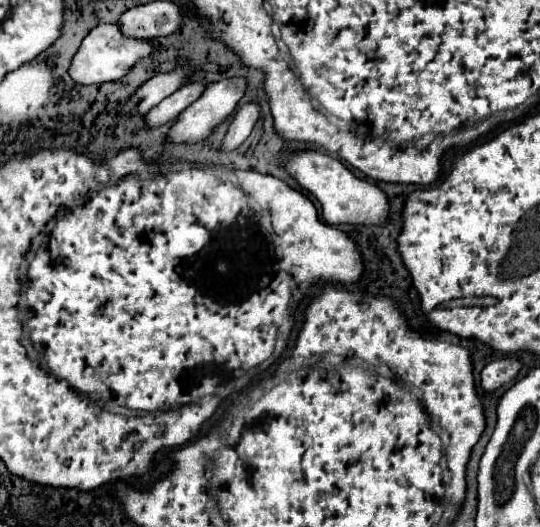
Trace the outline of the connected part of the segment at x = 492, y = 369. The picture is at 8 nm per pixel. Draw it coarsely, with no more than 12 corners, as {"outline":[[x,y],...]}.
{"outline":[[516,357],[490,361],[480,373],[480,387],[494,393],[520,371]]}

